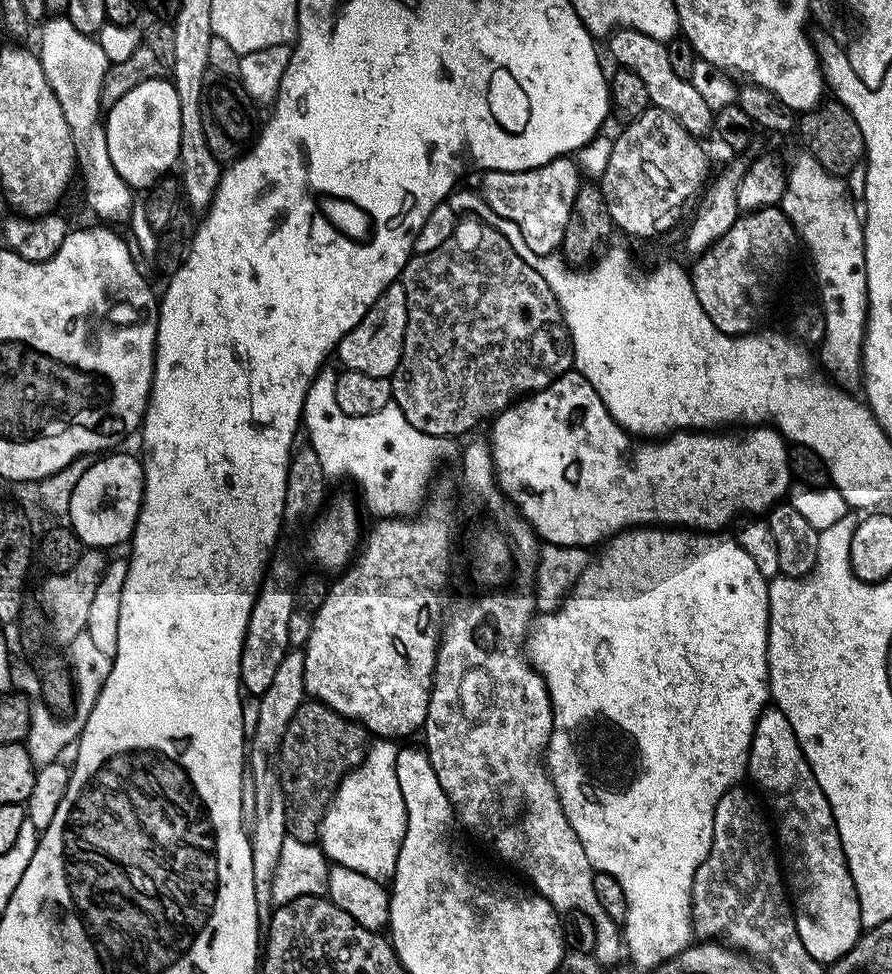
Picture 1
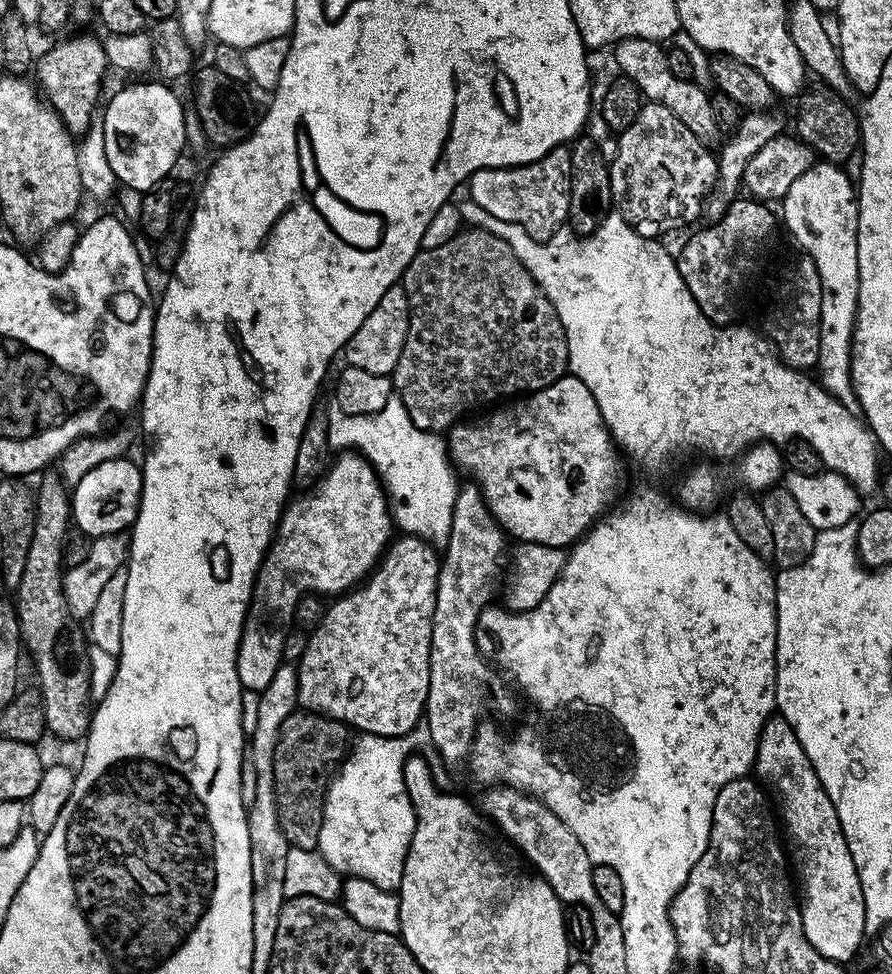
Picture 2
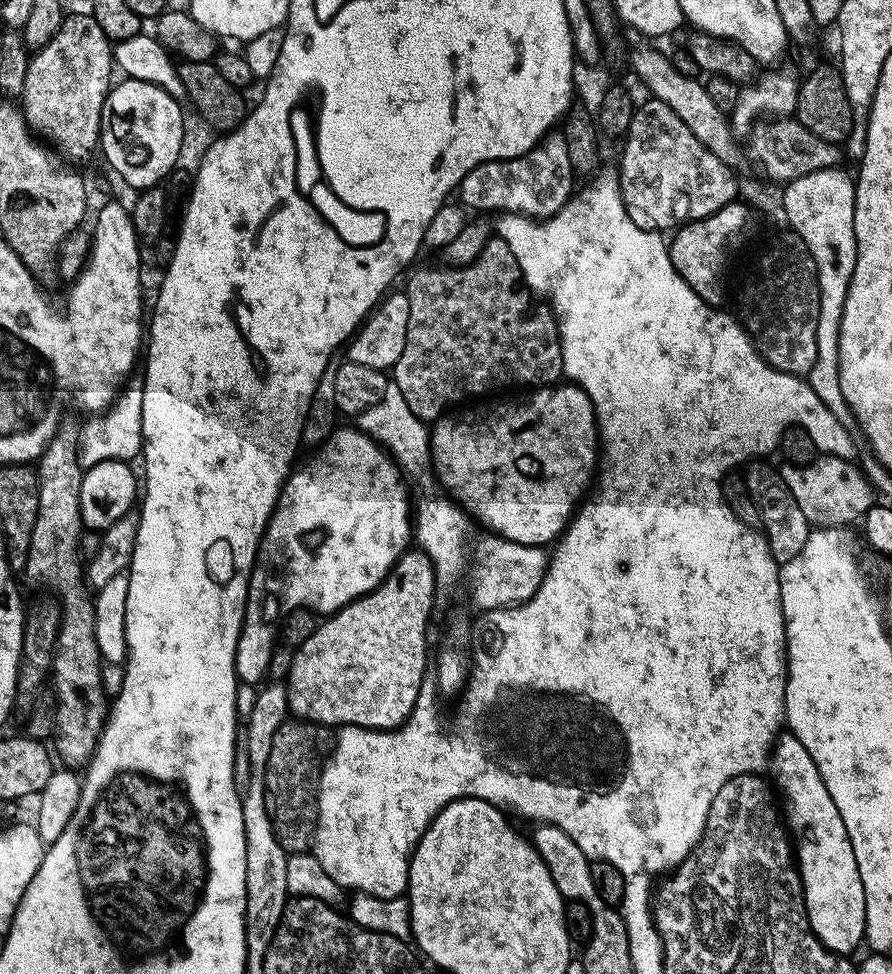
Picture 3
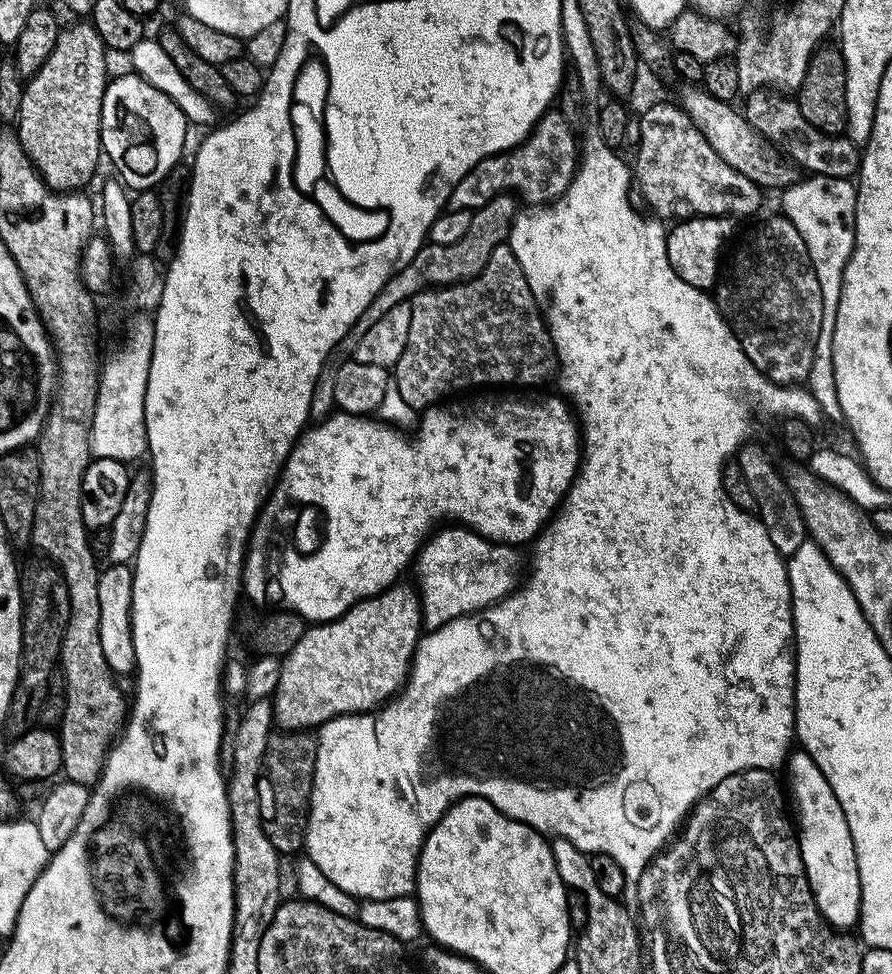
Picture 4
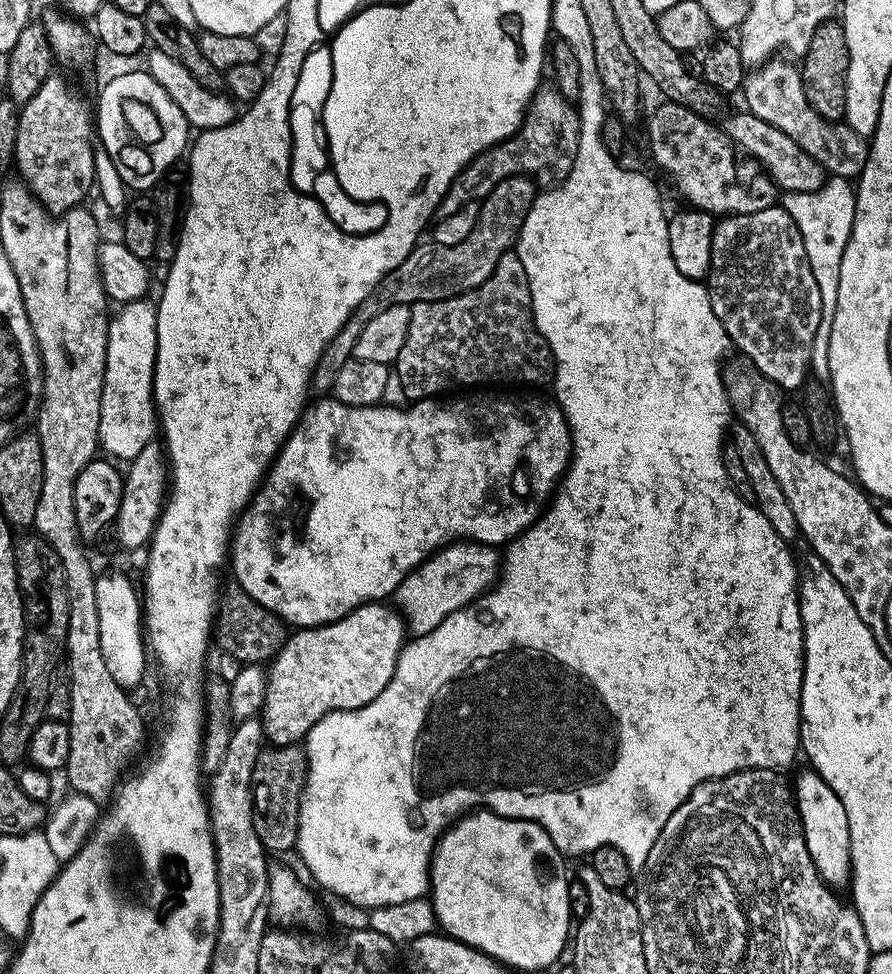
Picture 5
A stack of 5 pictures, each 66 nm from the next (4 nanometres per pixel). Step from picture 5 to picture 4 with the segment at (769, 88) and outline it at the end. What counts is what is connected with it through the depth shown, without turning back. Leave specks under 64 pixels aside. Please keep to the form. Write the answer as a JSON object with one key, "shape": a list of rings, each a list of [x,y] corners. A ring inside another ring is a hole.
{"shape":[[[761,90],[749,95],[746,102],[748,105],[743,105],[742,111],[750,126],[754,126],[754,130],[758,130],[758,134],[769,144],[783,150],[787,159],[795,164],[797,169],[804,171],[805,168],[805,173],[808,174],[833,176],[843,180],[859,173],[861,149],[853,144],[847,135],[823,132],[810,126],[810,122],[802,118],[802,110],[795,99]]]}

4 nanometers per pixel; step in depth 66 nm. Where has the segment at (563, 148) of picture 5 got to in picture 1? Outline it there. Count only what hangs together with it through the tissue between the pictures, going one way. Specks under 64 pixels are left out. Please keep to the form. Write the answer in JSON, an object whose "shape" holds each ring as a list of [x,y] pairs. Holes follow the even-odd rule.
{"shape":[[[559,156],[530,170],[517,172],[485,171],[478,194],[502,218],[510,218],[522,234],[532,256],[551,256],[561,247],[571,206],[582,183],[582,172],[575,159]]]}

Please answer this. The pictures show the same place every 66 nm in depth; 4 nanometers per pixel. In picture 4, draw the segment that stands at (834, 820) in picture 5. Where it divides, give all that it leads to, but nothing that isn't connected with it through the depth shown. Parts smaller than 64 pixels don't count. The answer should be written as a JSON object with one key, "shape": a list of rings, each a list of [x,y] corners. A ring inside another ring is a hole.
{"shape":[[[793,751],[786,761],[787,768],[786,788],[790,793],[791,807],[792,804],[796,807],[794,827],[798,833],[802,866],[810,882],[814,902],[818,906],[821,918],[828,923],[829,928],[855,929],[860,922],[862,890],[854,841],[850,836],[846,818],[843,816],[842,802],[838,802],[834,790],[830,788],[830,782],[826,782],[826,774],[818,770],[818,762],[814,762],[814,758],[810,758],[808,752]]]}

